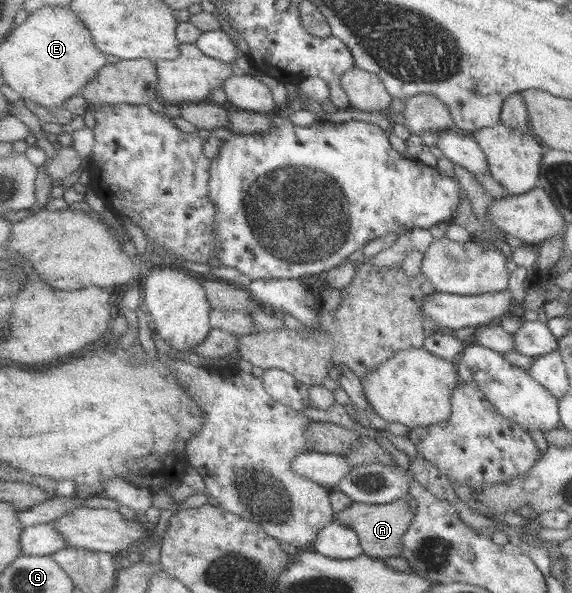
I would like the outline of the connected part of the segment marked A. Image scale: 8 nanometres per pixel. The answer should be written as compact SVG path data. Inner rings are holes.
M405 499L386 504L366 504L354 501L348 508L335 513L333 522L342 522L354 529L360 537L363 550L370 557L400 557L404 550L403 536L417 515L416 509L410 510Z

